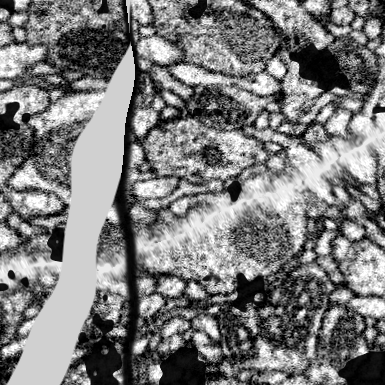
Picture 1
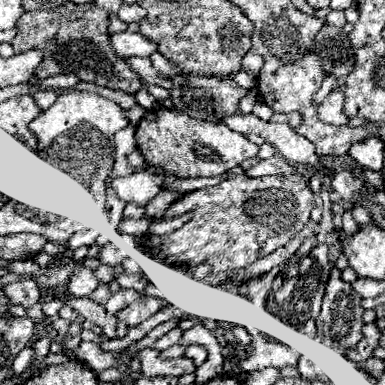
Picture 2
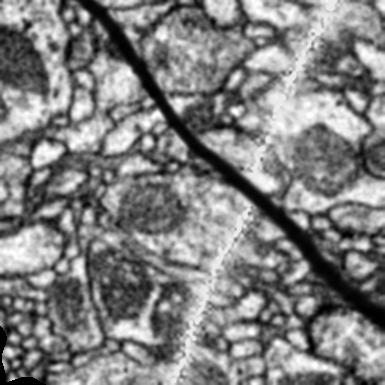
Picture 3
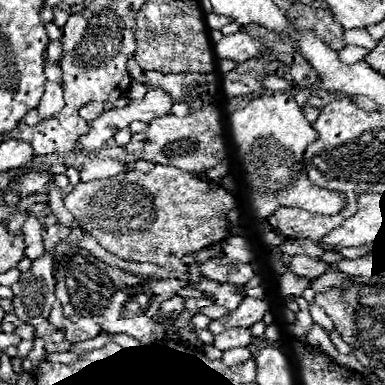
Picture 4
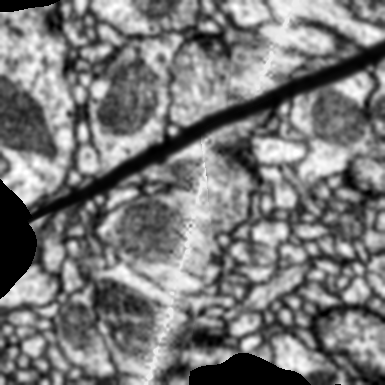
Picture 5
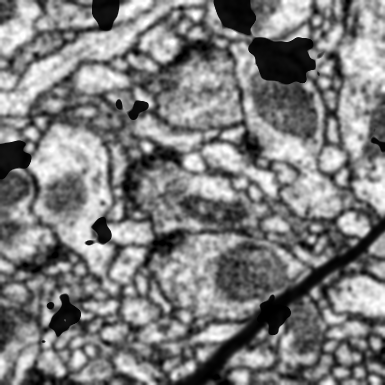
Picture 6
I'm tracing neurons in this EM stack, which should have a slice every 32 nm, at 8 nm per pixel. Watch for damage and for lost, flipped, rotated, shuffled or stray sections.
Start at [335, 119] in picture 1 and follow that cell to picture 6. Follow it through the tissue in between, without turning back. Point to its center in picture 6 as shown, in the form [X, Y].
[332, 157]

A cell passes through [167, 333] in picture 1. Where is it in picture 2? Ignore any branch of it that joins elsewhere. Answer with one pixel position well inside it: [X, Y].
[170, 339]

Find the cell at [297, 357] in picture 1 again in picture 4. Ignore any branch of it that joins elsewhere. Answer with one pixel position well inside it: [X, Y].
[103, 303]

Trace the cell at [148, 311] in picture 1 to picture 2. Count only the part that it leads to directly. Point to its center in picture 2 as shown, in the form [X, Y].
[145, 308]

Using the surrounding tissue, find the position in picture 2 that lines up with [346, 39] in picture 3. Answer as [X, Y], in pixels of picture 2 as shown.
[52, 43]

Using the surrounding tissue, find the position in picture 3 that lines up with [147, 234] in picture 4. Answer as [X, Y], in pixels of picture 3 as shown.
[181, 232]

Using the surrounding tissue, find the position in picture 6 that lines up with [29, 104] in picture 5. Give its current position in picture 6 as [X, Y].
[384, 110]

